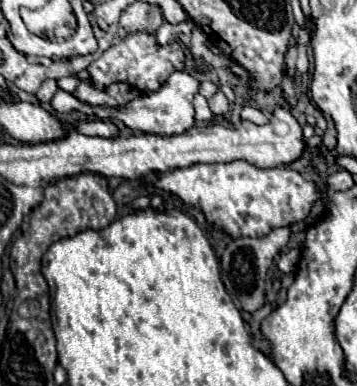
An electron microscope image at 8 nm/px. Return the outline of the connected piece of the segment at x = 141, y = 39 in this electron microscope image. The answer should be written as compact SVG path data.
M137 33L137 35L125 37L123 41L115 43L111 49L107 49L95 63L91 63L91 67L87 71L91 73L93 85L99 89L109 83L115 83L115 81L125 81L141 91L157 91L173 71L183 71L183 69L185 69L185 55L183 55L183 49L179 43L159 47L155 43L155 35Z

